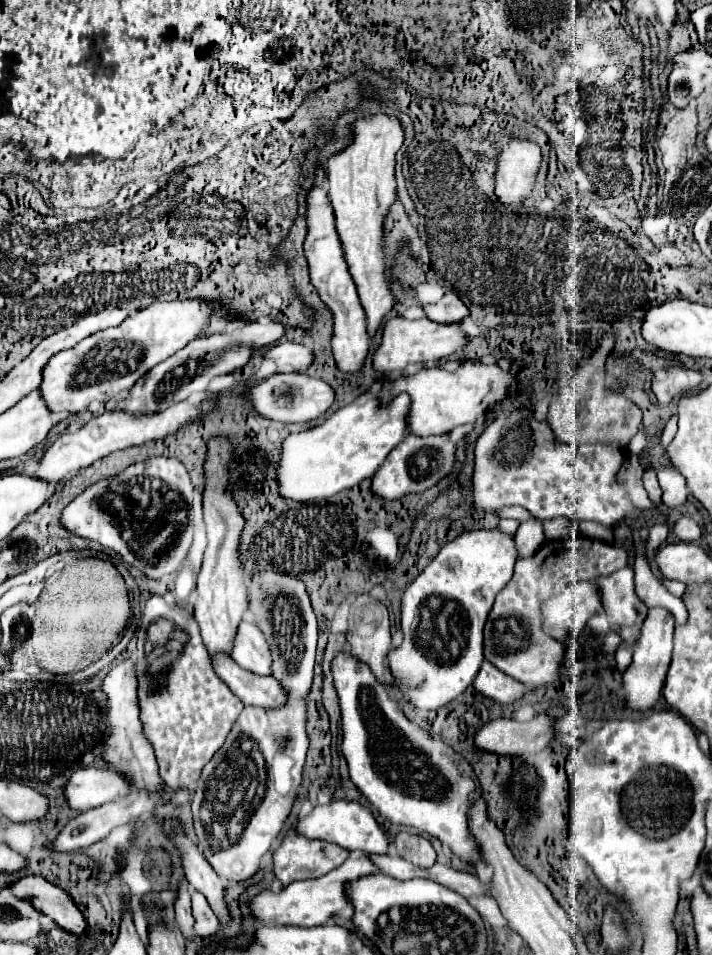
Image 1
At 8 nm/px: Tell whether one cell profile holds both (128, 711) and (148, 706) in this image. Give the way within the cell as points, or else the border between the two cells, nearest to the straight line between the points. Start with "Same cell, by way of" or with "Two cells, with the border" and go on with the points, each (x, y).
Two cells, with the border (134, 658), (134, 673), (136, 681), (138, 682), (138, 688), (136, 693), (138, 696), (139, 718), (143, 725), (144, 737), (151, 743), (157, 761)

